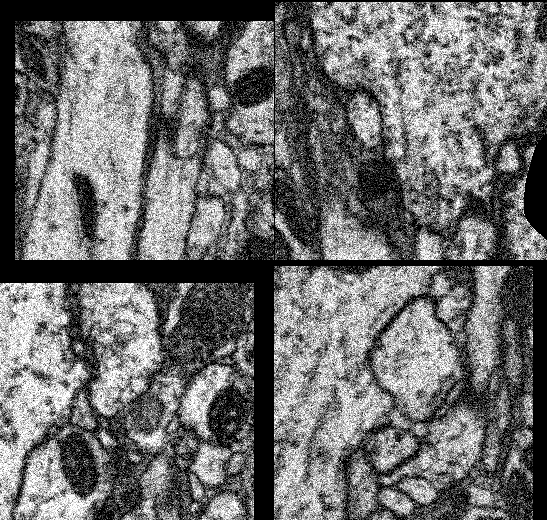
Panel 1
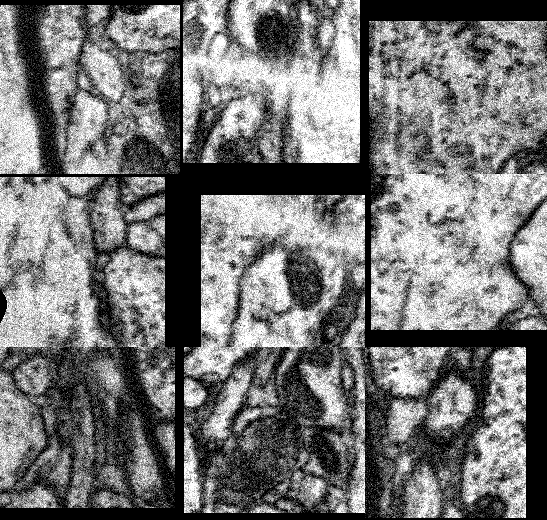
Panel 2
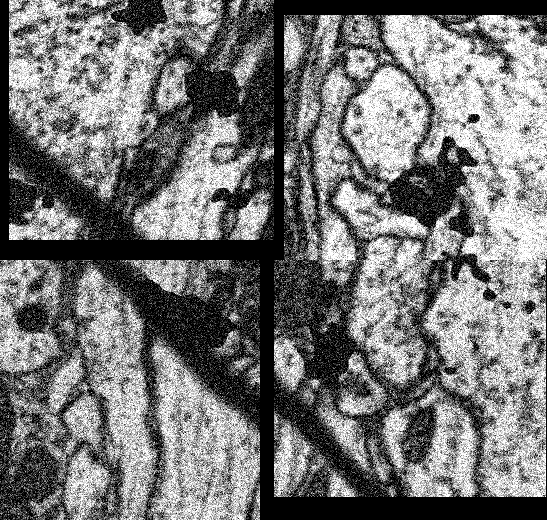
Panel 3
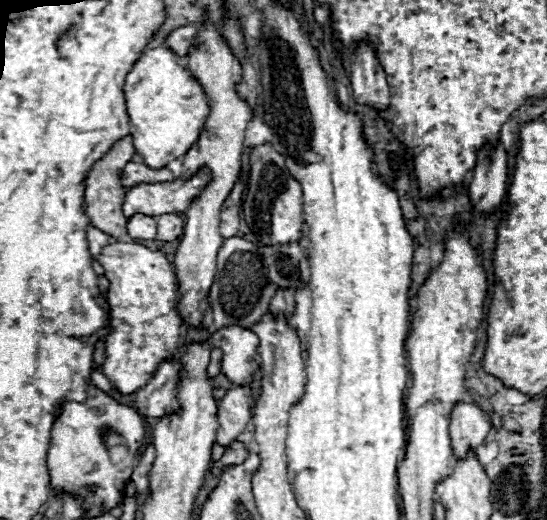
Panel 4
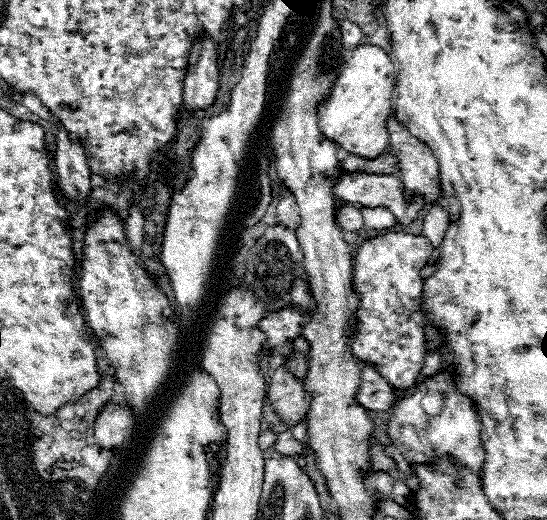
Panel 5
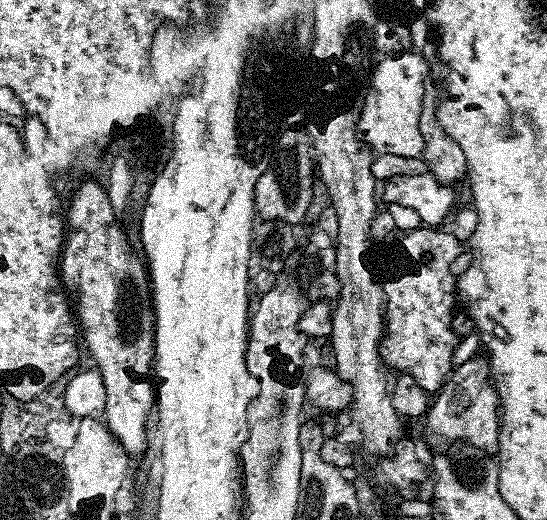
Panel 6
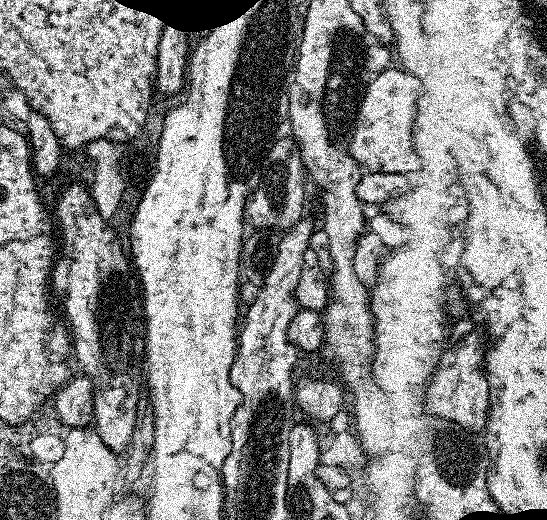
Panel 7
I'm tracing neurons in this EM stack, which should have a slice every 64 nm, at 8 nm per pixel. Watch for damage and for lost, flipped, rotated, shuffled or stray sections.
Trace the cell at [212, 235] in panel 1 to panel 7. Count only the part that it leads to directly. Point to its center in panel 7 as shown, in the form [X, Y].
[75, 407]

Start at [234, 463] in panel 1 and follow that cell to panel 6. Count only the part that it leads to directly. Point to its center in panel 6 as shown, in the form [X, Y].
[339, 455]

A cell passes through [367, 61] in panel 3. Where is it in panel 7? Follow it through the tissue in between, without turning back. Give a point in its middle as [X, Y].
[378, 59]

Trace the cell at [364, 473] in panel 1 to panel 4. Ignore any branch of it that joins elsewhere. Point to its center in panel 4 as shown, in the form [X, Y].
[103, 195]

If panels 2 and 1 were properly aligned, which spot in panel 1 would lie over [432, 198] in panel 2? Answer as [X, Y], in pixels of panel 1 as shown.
[295, 307]

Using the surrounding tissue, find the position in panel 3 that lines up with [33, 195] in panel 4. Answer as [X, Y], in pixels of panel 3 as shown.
[518, 215]

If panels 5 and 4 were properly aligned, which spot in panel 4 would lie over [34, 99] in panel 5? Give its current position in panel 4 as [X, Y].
[527, 93]

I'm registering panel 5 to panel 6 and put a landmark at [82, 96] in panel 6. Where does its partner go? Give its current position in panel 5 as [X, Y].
[112, 96]

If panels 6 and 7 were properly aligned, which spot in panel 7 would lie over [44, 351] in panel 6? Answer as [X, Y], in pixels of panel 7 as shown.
[33, 370]

